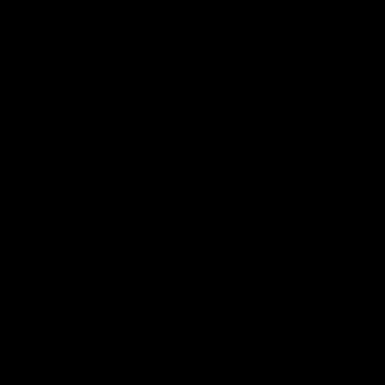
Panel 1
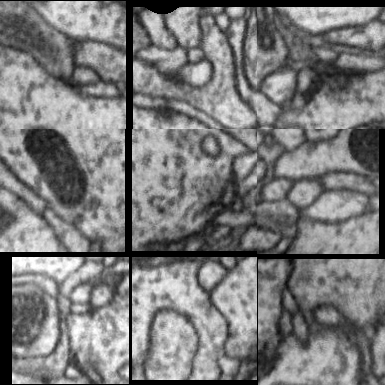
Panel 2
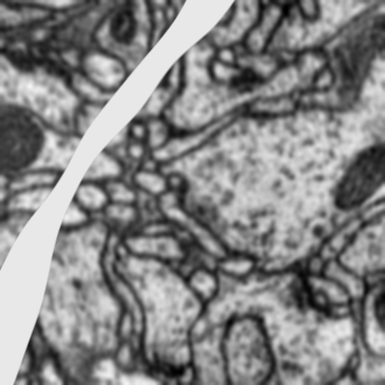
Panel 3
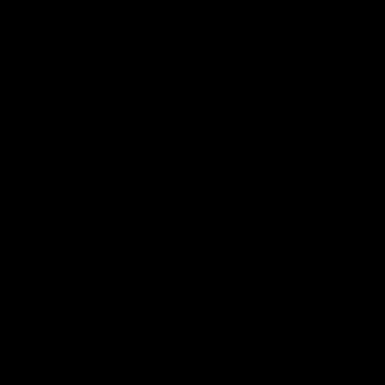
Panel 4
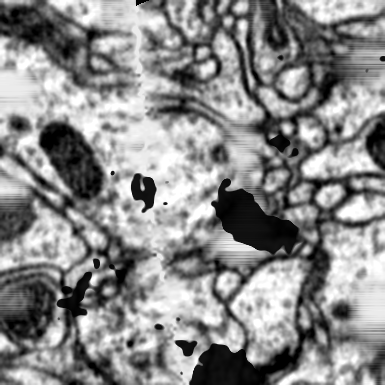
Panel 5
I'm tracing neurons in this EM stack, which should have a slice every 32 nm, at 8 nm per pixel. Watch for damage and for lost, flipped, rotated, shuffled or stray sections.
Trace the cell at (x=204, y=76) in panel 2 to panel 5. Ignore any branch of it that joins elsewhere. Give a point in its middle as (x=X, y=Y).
(x=202, y=72)

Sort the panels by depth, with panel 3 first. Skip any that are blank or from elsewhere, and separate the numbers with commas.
3, 5, 2

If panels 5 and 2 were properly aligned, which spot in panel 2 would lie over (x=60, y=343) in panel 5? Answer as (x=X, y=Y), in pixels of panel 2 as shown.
(x=53, y=350)

